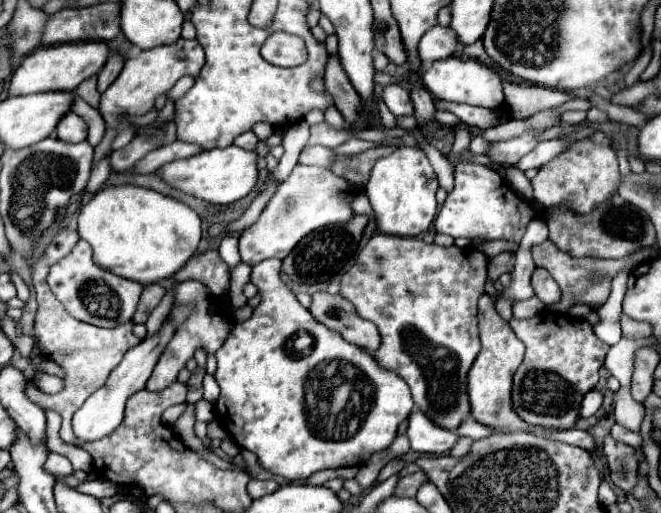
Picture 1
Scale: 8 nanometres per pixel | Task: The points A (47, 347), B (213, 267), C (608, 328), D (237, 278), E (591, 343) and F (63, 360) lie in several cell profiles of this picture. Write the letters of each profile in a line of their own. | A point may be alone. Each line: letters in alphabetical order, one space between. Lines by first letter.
A F
B
C
D
E

